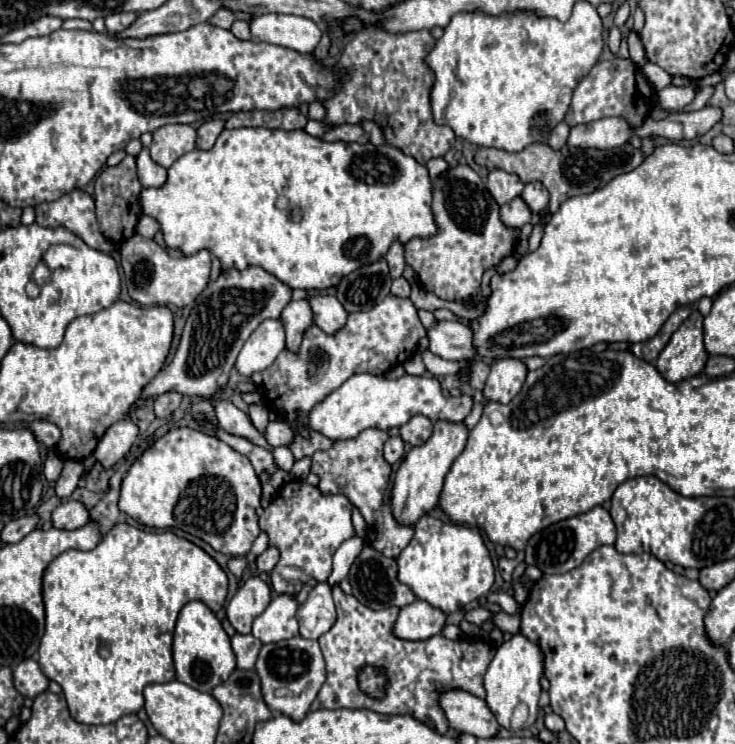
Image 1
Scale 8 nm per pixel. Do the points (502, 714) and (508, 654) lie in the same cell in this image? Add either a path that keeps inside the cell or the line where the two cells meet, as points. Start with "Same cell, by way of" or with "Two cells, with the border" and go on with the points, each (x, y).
Same cell, by way of (513, 683)

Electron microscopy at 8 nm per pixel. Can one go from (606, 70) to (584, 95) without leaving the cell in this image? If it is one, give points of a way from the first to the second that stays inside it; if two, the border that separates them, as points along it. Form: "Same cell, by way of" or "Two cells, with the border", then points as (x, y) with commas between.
Same cell, by way of (588, 97)

